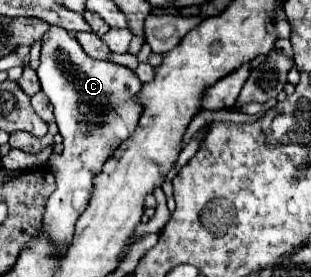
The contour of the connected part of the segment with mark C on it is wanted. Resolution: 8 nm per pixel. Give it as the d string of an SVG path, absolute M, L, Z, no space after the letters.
M49 26L43 36L39 62L41 88L55 106L57 126L63 136L63 152L51 154L45 164L57 178L57 190L47 202L43 224L49 232L49 240L55 246L63 246L71 240L73 226L89 204L93 176L101 172L105 160L137 126L141 104L133 98L141 90L141 82L131 68L89 58L81 44L61 26Z

